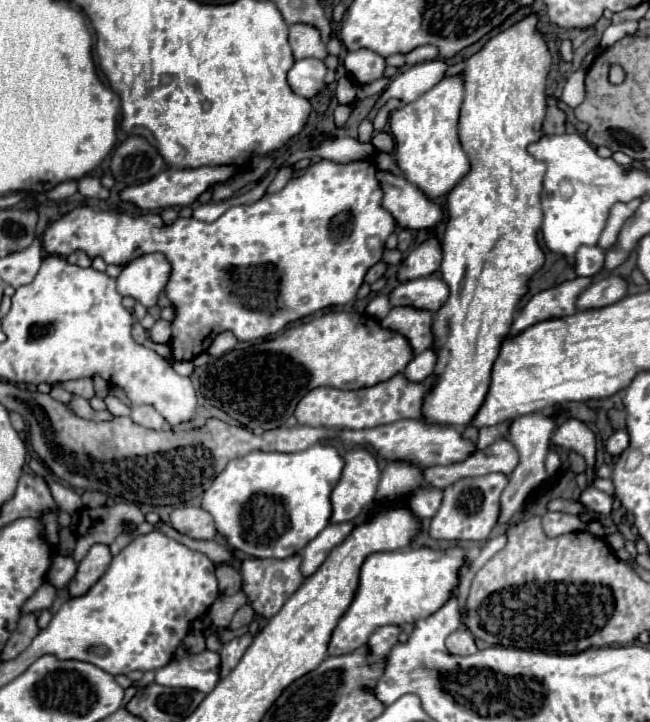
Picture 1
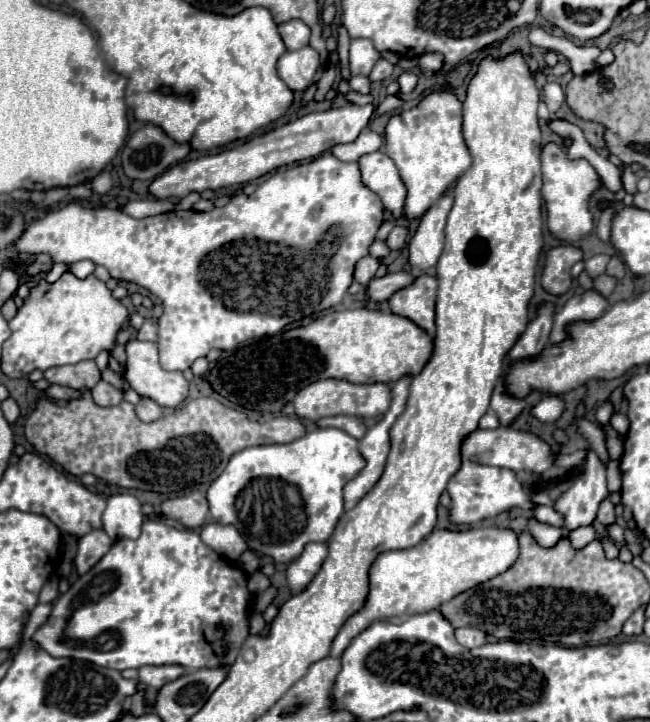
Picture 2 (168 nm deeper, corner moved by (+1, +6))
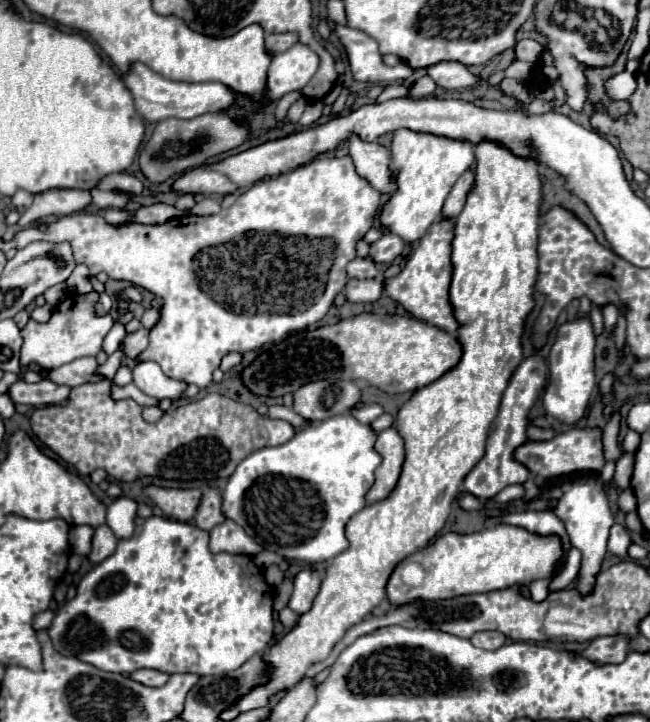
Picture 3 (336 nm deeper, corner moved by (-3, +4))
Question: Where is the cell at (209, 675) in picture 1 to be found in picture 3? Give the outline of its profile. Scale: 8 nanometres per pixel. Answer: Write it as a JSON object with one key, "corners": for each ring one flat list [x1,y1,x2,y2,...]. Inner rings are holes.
{"corners":[[135,670,131,676,135,682,141,682,145,686,163,686,169,680,169,674,159,672,159,670]]}

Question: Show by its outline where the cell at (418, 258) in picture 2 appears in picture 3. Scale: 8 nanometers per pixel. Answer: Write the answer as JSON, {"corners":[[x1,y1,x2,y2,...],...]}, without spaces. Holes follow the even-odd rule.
{"corners":[[467,170,453,186,453,190,449,192,445,204,443,204,443,218,455,218,463,206,465,206,465,198,469,194,469,190,473,188,473,178,475,178,475,172,473,170]]}

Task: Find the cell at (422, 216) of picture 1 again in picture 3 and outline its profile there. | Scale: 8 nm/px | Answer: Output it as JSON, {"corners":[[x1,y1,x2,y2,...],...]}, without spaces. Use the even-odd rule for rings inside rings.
{"corners":[[353,134,349,138,349,156,355,162,357,172,379,192,391,194,397,184,389,168,389,152,377,142,365,142]]}

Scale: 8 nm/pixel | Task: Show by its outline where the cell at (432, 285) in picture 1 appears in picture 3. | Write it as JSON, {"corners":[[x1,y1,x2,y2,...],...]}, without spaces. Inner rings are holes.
{"corners":[[349,278,343,288,343,294,349,302,375,302,383,294,383,282,381,278,373,280]]}

